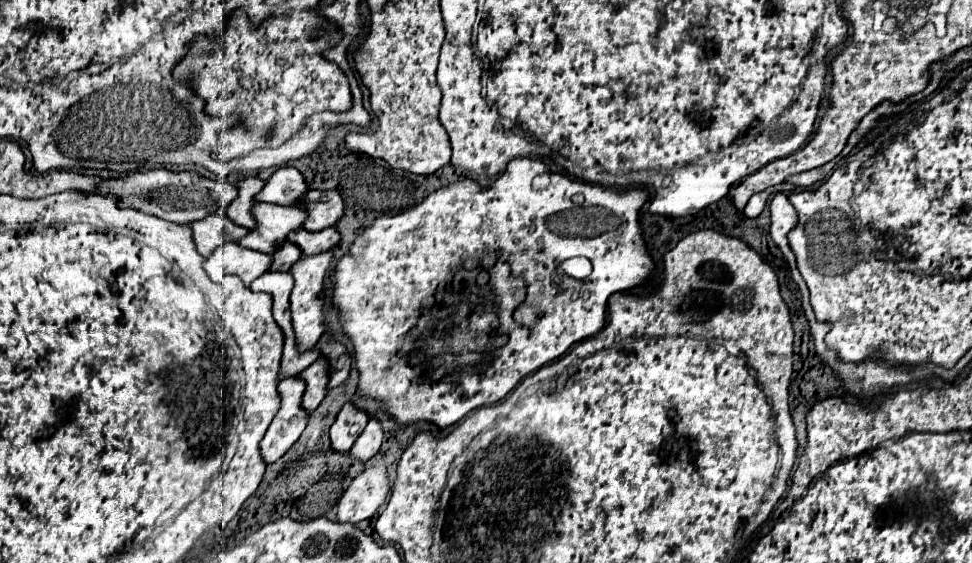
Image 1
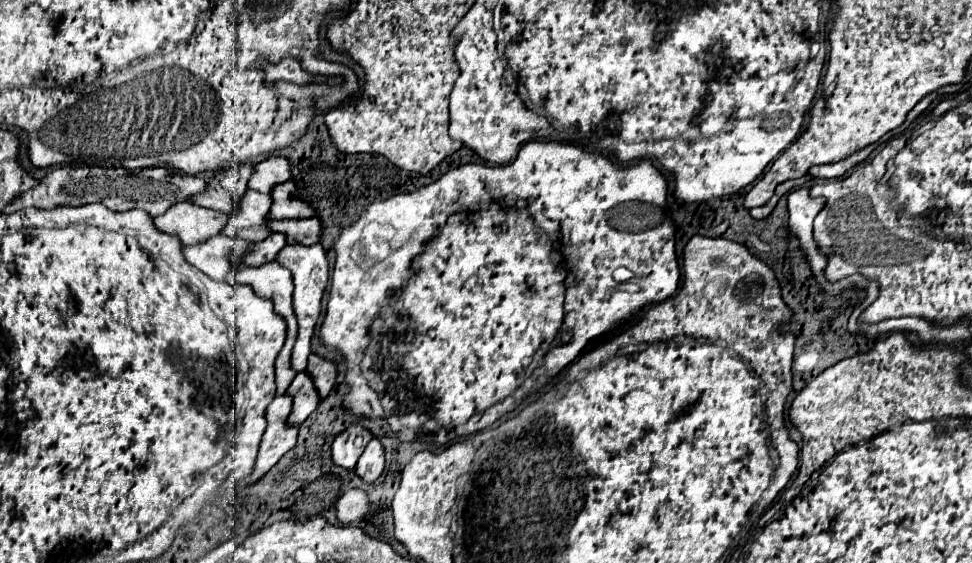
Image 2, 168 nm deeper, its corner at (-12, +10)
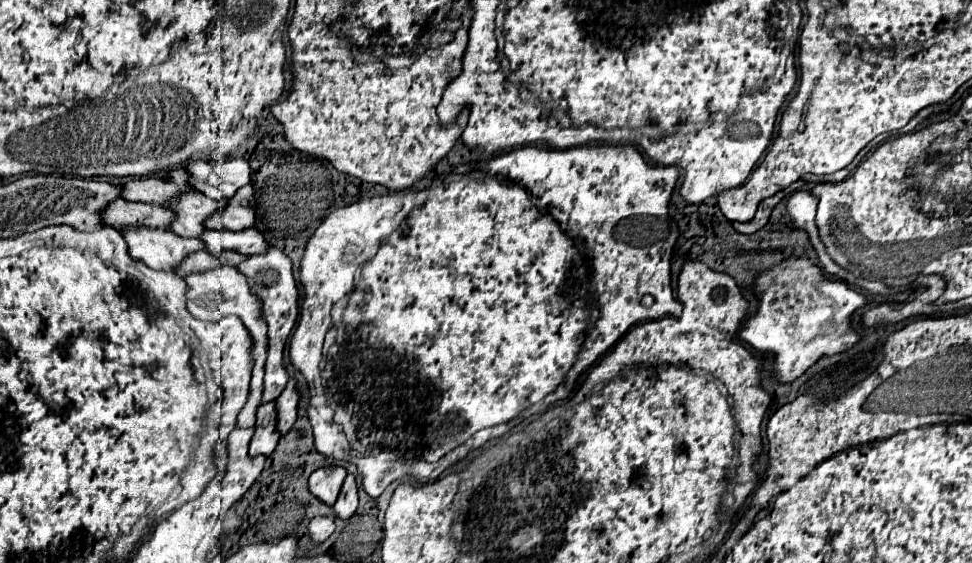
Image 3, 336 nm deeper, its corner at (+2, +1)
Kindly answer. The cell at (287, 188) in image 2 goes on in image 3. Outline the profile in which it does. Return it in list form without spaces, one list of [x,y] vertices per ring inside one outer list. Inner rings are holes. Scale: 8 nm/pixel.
[[[250,185],[238,189],[238,193],[226,201],[224,207],[214,211],[210,219],[206,219],[206,229],[230,229],[242,231],[254,225],[254,189]]]

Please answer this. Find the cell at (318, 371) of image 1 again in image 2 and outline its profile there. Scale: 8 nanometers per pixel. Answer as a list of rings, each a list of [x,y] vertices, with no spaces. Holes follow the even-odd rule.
[[[300,372],[292,380],[292,384],[286,392],[294,396],[294,406],[292,406],[292,414],[290,414],[292,424],[302,424],[320,406],[320,394],[314,386],[312,376],[306,372]]]

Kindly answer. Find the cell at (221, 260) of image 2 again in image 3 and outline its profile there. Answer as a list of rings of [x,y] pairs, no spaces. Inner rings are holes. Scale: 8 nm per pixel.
[[[126,227],[122,229],[122,237],[128,243],[128,255],[150,269],[170,271],[182,255],[204,249],[200,239],[184,239],[158,227]]]

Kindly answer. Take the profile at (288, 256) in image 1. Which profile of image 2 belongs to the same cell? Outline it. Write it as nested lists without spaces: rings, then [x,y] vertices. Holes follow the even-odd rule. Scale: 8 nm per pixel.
[[[272,234],[268,240],[254,244],[248,258],[244,258],[244,264],[246,266],[262,266],[266,262],[272,262],[286,244],[288,242],[286,242],[284,234]]]

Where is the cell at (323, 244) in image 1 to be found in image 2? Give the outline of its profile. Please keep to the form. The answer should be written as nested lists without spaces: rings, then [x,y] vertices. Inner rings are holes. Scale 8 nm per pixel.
[[[306,218],[306,220],[272,220],[270,224],[272,232],[282,232],[288,238],[288,244],[304,244],[312,246],[320,242],[324,226],[320,218]]]

